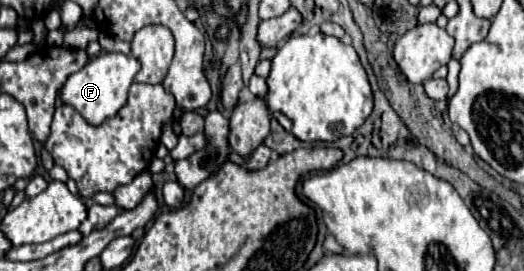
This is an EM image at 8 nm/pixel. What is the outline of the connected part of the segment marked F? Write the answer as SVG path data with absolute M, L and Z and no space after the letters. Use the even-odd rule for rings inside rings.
M103 52L91 58L79 72L71 74L59 90L59 96L65 104L73 106L91 126L99 126L107 118L115 116L123 108L123 104L127 104L127 92L139 68L141 64L133 56L125 56L119 52Z

